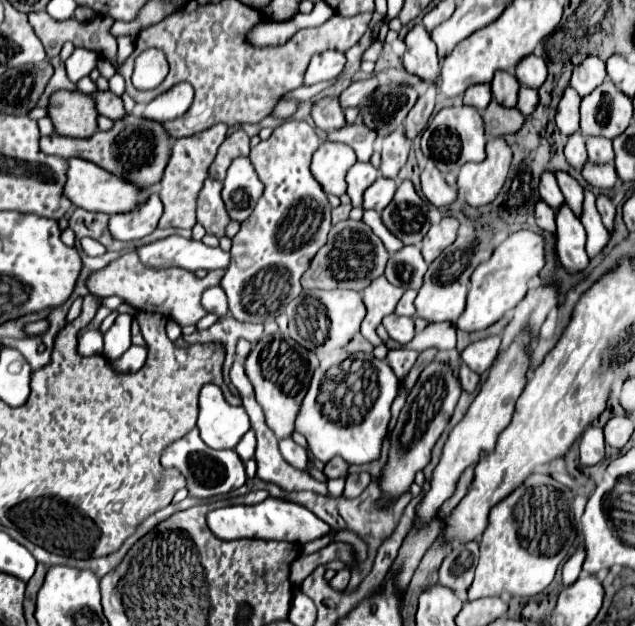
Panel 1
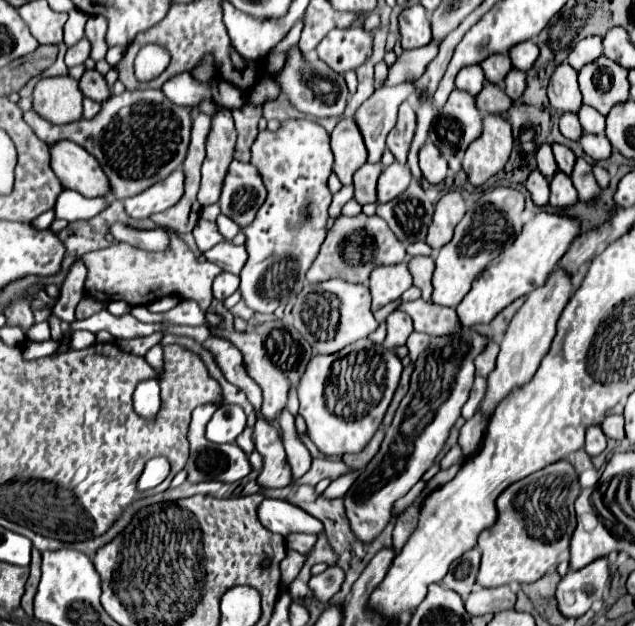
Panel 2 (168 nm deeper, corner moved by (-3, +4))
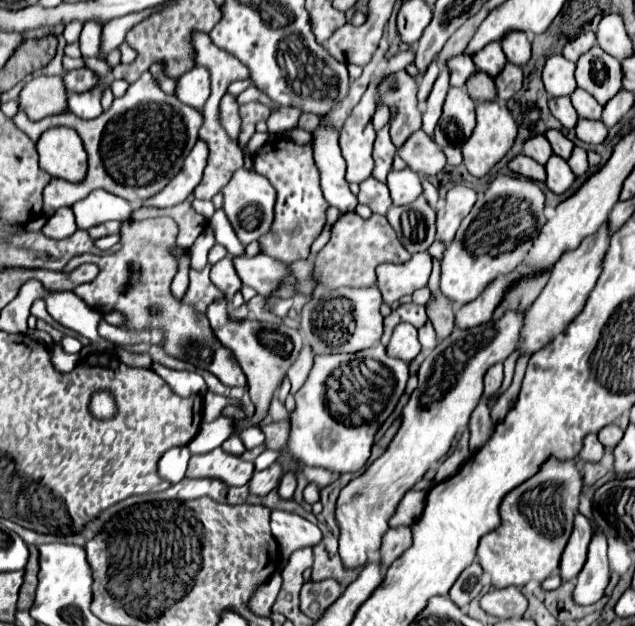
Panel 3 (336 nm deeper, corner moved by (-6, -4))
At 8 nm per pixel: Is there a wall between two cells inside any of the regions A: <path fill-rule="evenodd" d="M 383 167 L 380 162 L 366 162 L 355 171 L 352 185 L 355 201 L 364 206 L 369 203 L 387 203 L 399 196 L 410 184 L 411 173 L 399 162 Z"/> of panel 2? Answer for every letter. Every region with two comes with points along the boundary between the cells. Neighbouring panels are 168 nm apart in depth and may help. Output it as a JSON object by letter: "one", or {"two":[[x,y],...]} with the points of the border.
{"A":{"two":[[383,167],[375,184],[377,201]]}}

